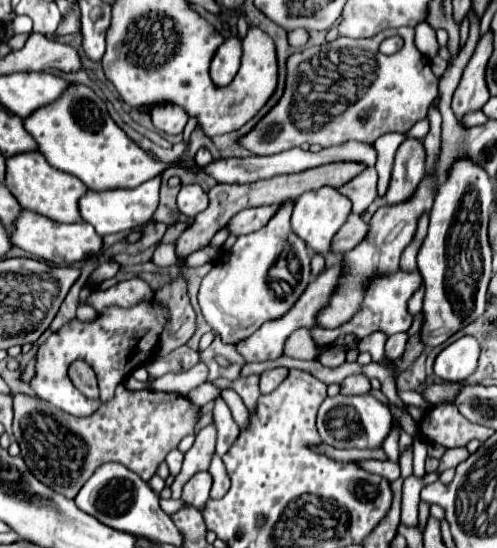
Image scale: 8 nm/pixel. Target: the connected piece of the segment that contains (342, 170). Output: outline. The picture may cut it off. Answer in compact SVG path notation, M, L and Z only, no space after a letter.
M333 162L333 164L325 164L325 166L317 166L317 168L309 168L305 172L299 174L283 174L283 176L275 176L269 180L259 180L253 184L217 184L209 190L209 206L207 210L199 212L193 220L193 224L181 234L181 238L177 240L177 254L181 258L185 258L187 254L205 248L211 238L225 228L225 224L241 210L245 208L253 208L253 206L267 206L267 204L279 204L285 198L299 198L303 192L309 190L317 190L321 186L333 186L333 188L341 188L345 182L353 180L357 174L361 174L361 170L365 170L367 166L361 166L361 162Z

